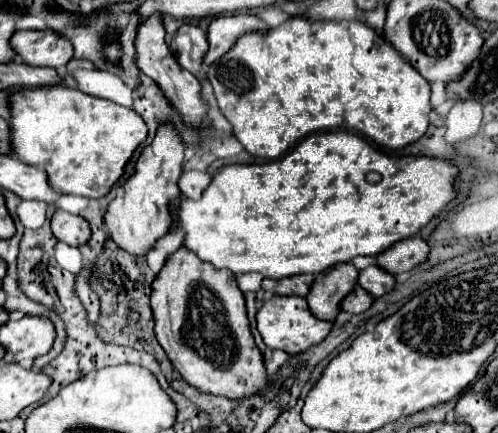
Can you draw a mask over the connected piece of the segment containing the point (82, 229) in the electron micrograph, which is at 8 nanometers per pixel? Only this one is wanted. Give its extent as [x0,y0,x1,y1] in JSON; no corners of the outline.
[52,210,90,246]

